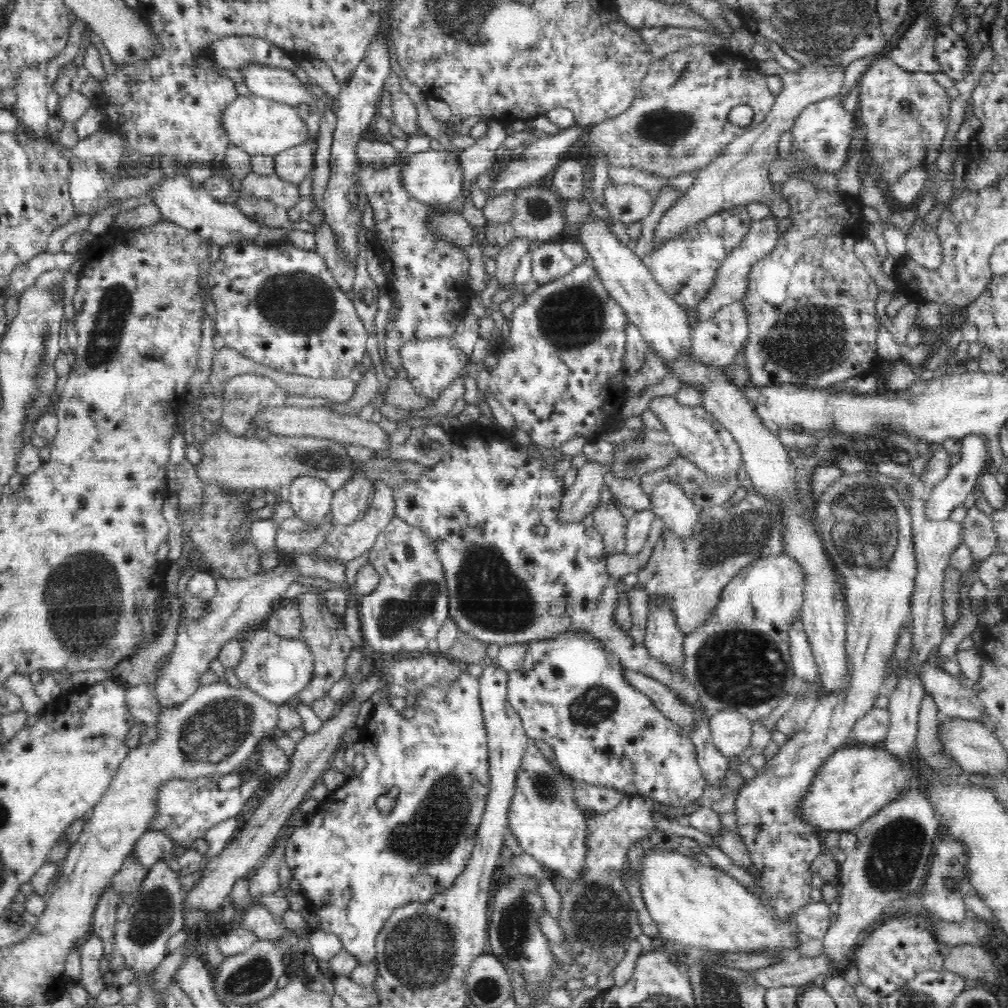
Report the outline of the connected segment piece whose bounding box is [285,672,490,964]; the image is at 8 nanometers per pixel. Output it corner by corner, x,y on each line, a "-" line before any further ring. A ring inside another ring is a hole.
464,672
461,676
458,676
456,684
452,684
452,687
426,687
422,692
414,692
411,695
412,697
417,695
420,695
420,697
412,698
412,709
409,713
396,712
388,701
378,703
370,716
361,722
359,741
364,745
362,752
366,761
364,769
358,776
348,778
343,785
331,791
325,800
319,802
312,820
296,828
286,838
286,866
292,872
293,878
302,885
303,897
308,903
306,910
318,921
320,930
336,934
340,938
343,950
353,955
359,964
368,964
368,962
375,960
376,938
380,934
382,925
392,916
392,912
396,908
406,906
406,904
424,904
428,900
434,900
434,896
442,894
444,890
454,886
456,878
462,874
467,862
470,860
476,842
476,831
486,806
485,800
487,799
490,782
488,733
483,721
479,694
479,679
474,678
468,672
-
392,786
398,786
399,795
394,808
384,815
376,807
376,800
388,793

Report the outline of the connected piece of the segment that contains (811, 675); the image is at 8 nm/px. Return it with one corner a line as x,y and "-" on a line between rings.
794,620
788,632
790,656
797,681
816,683
819,680
816,663
802,620

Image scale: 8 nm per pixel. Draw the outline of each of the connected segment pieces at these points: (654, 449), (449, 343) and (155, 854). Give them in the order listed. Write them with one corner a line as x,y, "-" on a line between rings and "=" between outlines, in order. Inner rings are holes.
646,438
641,442
626,442
626,444
620,444
620,447
617,448
618,454
615,454
615,459
613,464
608,468
605,467
606,472
608,469
612,469
611,471
614,473
617,480
621,481
634,481
636,482
638,479
642,478
644,474
648,474
648,472
654,472
654,470
658,470
658,468
666,468
668,464
670,464
670,460
674,460
674,458
678,458
680,455
680,450
673,446
671,443
666,444
666,446
658,445
648,441
=
453,337
407,340
398,348
397,358
406,371
408,382
414,386
414,391
430,403
440,398
440,394
462,374
469,362
468,355
458,348
=
149,830
140,837
132,853
149,870
157,860
166,859
170,861
170,866
174,871
179,871
181,867
176,856
173,856
175,846
172,842
173,840
164,831

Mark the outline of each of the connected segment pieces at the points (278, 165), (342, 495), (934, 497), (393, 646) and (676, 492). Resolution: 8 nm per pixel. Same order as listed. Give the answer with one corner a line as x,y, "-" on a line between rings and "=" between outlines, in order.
307,141
278,152
273,156
275,174
282,180
300,184
314,168
316,149
312,141
=
354,476
342,488
334,491
331,515
335,523
346,525
356,522
369,509
374,484
365,476
=
976,434
964,436
961,439
961,450
960,460
958,460
955,466
950,468
948,476
928,491
928,498
926,498
926,519
932,521
948,519
954,508
962,506
964,500
966,500
966,496
979,485
979,477
987,470
990,459
985,438
=
395,516
389,526
377,537
374,547
368,551
370,563
380,575
378,586
367,595
358,597
359,620
363,640
366,640
375,651
385,655
398,654
403,651
427,651
430,640
439,633
442,625
449,617
449,598
444,580
442,563
438,560
436,547
428,541
428,537
418,528
410,526
=
670,481
656,484
650,501
651,510
664,522
665,532
673,533
680,539
695,536
699,508
679,484

